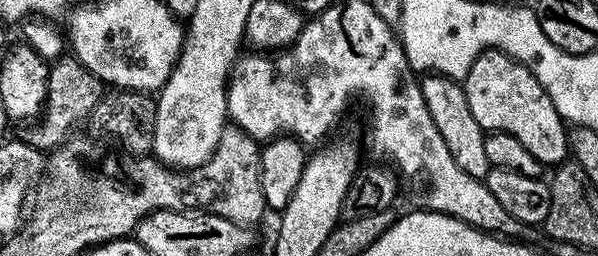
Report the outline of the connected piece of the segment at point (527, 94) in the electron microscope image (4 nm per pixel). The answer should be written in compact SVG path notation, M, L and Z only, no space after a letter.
M489 49L470 65L470 73L463 79L462 86L466 101L470 101L470 113L474 113L485 132L505 131L518 137L518 141L545 165L563 164L563 159L569 158L570 131L565 120L560 118L558 109L554 109L554 101L550 101L546 89L542 89L535 75L521 63L503 51Z

